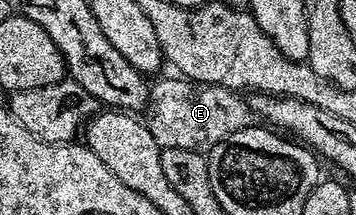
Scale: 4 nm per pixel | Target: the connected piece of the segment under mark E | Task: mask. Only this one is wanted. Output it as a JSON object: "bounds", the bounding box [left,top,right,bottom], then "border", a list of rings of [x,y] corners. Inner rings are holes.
{"bounds":[146,77,255,151],"border":[[[184,77],[173,78],[163,83],[162,95],[153,98],[146,116],[147,127],[162,148],[208,151],[232,133],[255,124],[254,112],[237,92]]]}

